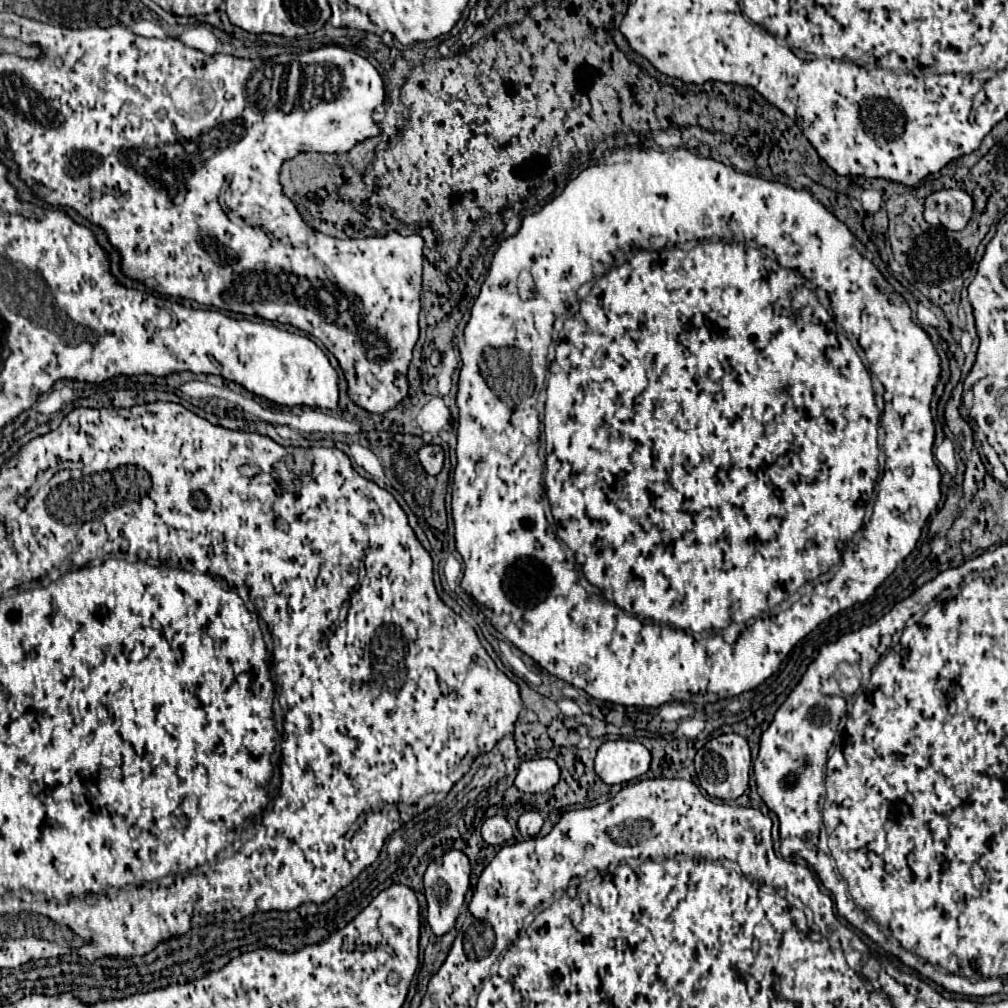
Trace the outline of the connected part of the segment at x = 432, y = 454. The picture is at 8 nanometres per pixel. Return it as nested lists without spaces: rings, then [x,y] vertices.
[[[424,444],[418,450],[418,458],[420,458],[424,470],[432,476],[436,476],[444,466],[444,450],[438,444]]]

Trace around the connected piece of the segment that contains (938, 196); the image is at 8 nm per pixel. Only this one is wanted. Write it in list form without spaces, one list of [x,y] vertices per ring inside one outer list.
[[[942,188],[924,200],[924,220],[948,230],[962,230],[972,216],[972,196],[960,188]]]

